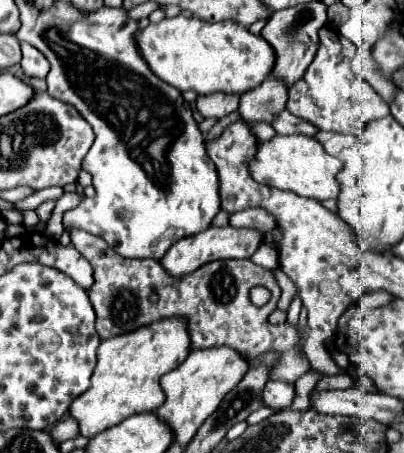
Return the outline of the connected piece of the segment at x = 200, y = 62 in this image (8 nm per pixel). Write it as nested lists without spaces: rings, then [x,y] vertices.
[[[166,17],[150,23],[140,35],[136,33],[134,41],[156,77],[180,91],[192,89],[198,95],[216,91],[242,95],[260,85],[268,77],[268,69],[272,69],[272,47],[234,21],[206,23],[196,17]]]

